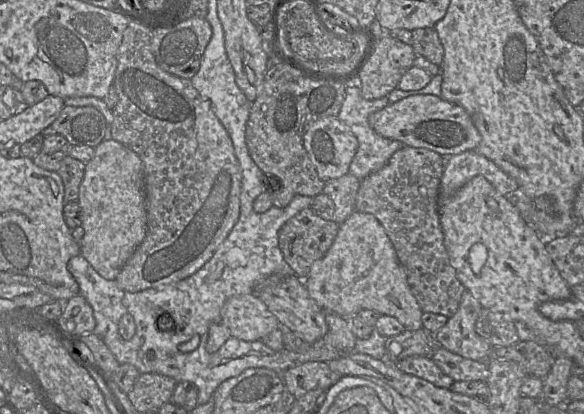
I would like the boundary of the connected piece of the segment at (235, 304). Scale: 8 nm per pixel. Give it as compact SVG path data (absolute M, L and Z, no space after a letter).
M257 294L236 295L225 302L220 318L210 325L206 350L216 352L230 337L261 340L276 328L281 328L277 317Z

